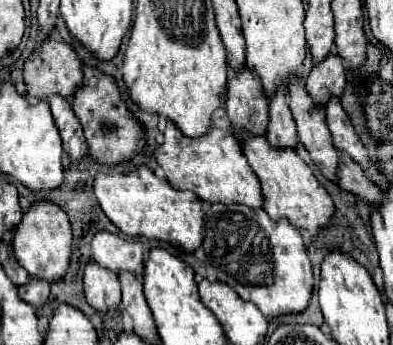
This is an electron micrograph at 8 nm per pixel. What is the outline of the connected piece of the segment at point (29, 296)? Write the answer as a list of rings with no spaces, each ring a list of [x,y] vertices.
[[[31,279],[27,285],[19,287],[19,297],[33,307],[43,307],[49,299],[49,283],[39,279]]]

